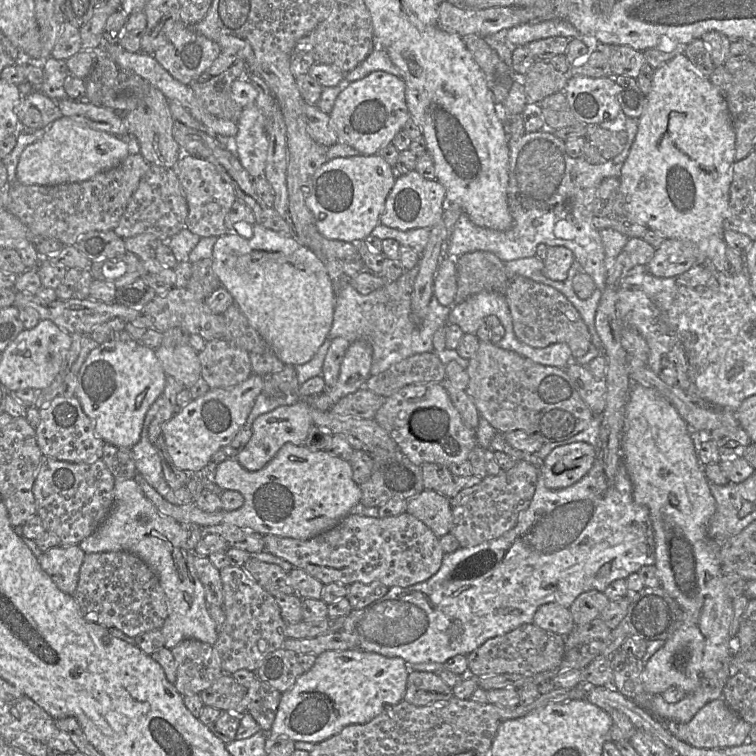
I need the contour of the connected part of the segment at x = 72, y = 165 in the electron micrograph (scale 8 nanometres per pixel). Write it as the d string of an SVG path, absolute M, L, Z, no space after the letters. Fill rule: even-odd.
M63 116L45 128L47 131L42 139L29 145L20 157L16 181L21 184L54 186L87 181L100 172L118 166L130 154L128 144L123 139L107 132L89 128L68 117Z

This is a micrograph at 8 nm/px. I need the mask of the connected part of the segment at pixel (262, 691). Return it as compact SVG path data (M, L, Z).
M259 678L251 682L246 692L248 696L247 713L256 720L263 731L269 732L282 693Z

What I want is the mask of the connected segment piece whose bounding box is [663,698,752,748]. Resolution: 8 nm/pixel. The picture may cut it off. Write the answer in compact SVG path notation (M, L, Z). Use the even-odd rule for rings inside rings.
M723 698L705 704L687 723L663 722L669 732L679 740L698 748L725 748L742 745L748 741L752 726L731 710Z

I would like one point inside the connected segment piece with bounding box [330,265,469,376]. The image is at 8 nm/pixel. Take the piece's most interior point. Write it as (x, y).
(383, 318)

